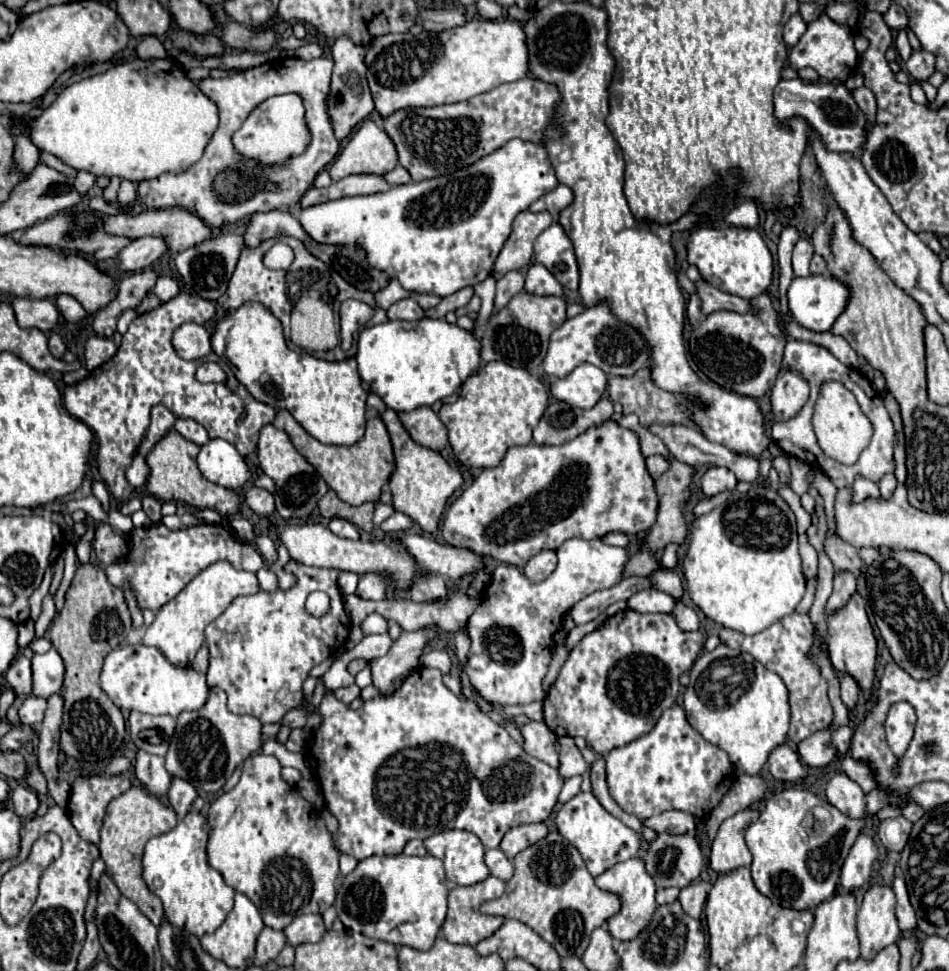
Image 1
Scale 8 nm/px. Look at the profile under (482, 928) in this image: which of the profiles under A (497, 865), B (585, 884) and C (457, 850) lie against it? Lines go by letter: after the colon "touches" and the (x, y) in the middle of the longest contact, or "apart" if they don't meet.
A: touches (497, 877)
B: touches (490, 900)
C: touches (471, 884)

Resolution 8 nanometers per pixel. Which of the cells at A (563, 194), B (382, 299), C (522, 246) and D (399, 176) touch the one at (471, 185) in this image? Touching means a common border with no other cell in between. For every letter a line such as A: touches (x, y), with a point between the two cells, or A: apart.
A: touches (541, 196)
B: touches (402, 286)
C: touches (507, 239)
D: touches (402, 184)

